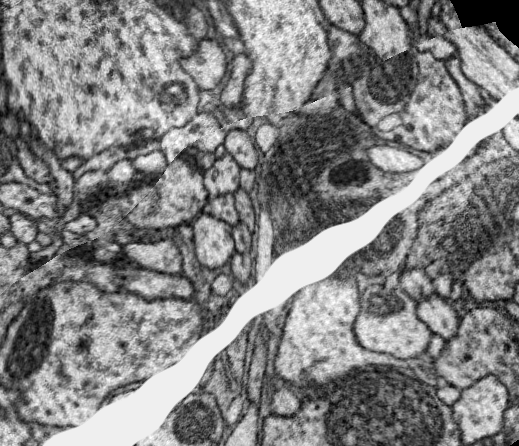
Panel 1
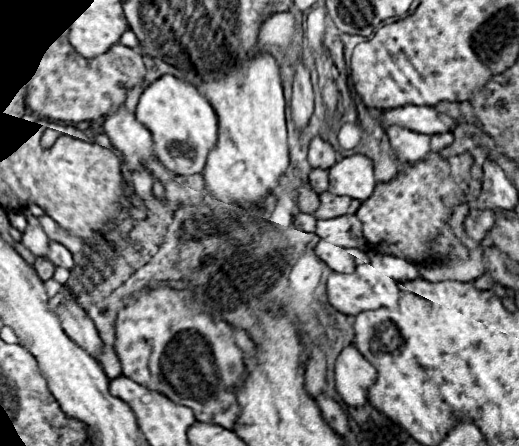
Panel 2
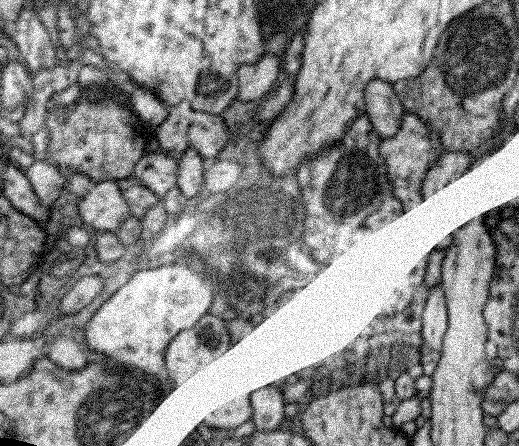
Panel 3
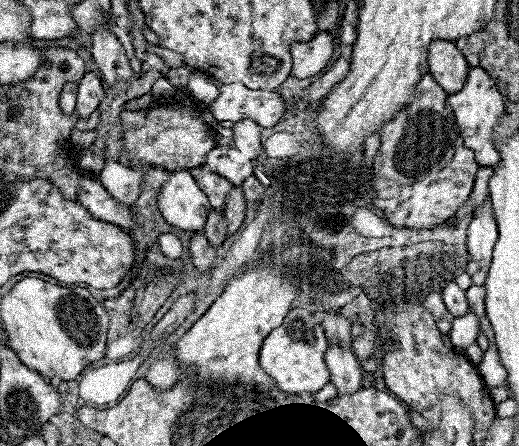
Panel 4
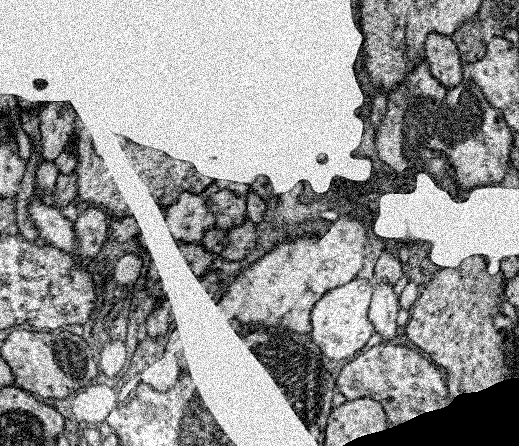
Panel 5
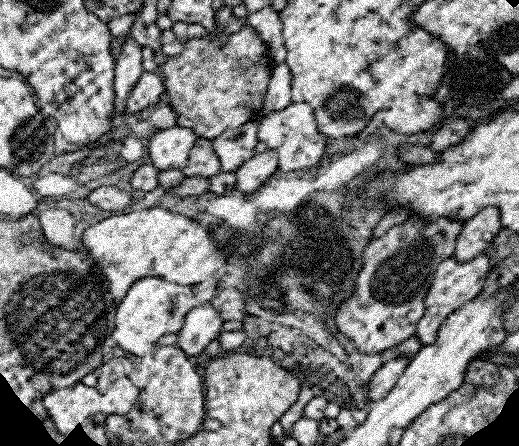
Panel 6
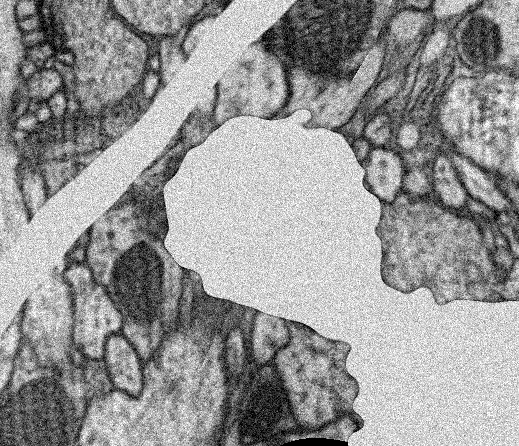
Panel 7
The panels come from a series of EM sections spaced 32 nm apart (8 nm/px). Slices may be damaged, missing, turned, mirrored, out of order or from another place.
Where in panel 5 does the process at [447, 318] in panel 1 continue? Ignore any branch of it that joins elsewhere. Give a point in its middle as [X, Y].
[384, 309]

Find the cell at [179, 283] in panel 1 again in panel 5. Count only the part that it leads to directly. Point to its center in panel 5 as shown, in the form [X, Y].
[53, 227]

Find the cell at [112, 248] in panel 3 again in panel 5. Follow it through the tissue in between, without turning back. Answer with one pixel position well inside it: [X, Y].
[193, 260]

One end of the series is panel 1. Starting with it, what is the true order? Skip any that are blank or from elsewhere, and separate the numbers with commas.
1, 4, 3, 2, 6, 7, 5

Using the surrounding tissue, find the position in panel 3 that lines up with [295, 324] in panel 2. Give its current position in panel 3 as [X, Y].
[263, 145]

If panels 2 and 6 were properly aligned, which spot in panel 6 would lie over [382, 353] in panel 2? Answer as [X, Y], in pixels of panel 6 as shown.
[360, 105]

